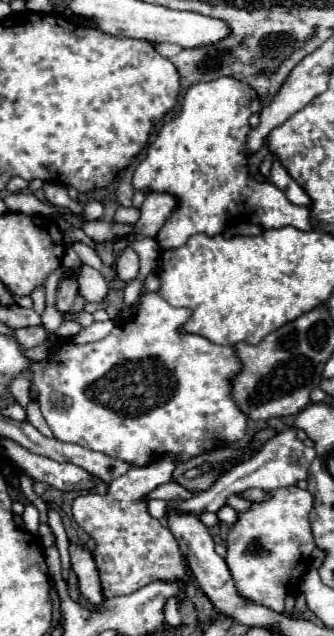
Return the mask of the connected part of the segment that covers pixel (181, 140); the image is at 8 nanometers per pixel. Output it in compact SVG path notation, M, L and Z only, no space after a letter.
M224 76L224 78L212 80L212 82L198 82L188 88L188 92L184 94L182 106L180 106L180 114L174 116L172 120L168 120L160 128L158 138L148 146L146 158L138 164L138 168L134 172L134 180L132 180L136 190L170 192L178 200L178 208L172 212L172 216L168 218L168 222L164 224L160 234L156 234L160 248L164 248L164 250L178 248L192 234L198 234L198 232L204 232L210 236L222 234L228 224L230 210L232 210L232 216L236 216L236 214L242 214L246 210L246 206L248 206L248 220L254 224L260 224L262 228L294 226L298 230L312 230L310 214L308 214L306 206L292 204L280 188L276 188L274 184L268 184L268 182L256 182L248 174L246 152L244 152L246 136L250 132L248 118L254 112L260 112L260 108L262 106L260 106L258 94L248 84L244 84L232 76Z

